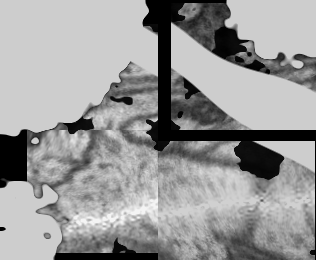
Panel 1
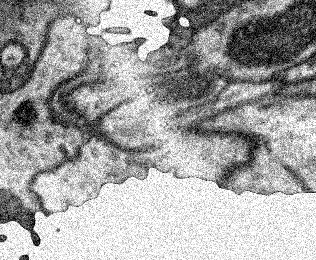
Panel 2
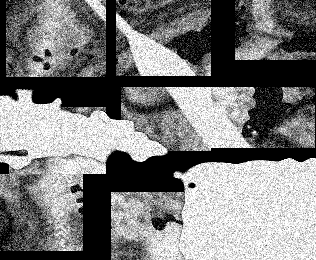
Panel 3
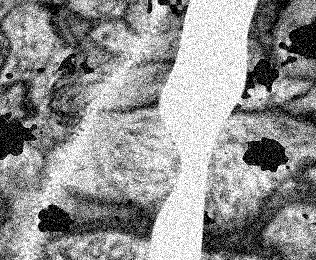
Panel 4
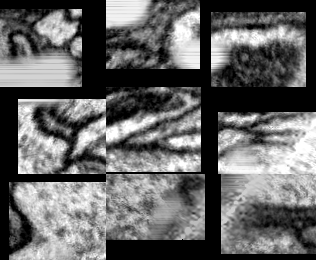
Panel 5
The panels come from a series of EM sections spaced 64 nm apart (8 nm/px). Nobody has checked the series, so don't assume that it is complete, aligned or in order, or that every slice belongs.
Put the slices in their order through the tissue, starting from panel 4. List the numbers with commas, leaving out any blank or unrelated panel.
4, 3, 1, 2, 5

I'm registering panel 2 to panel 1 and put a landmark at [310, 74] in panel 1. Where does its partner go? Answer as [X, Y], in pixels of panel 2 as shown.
[288, 84]

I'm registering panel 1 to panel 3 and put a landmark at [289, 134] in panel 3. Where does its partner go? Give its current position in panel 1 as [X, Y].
[282, 237]

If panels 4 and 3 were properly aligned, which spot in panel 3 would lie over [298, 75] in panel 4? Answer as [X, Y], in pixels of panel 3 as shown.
[283, 33]

